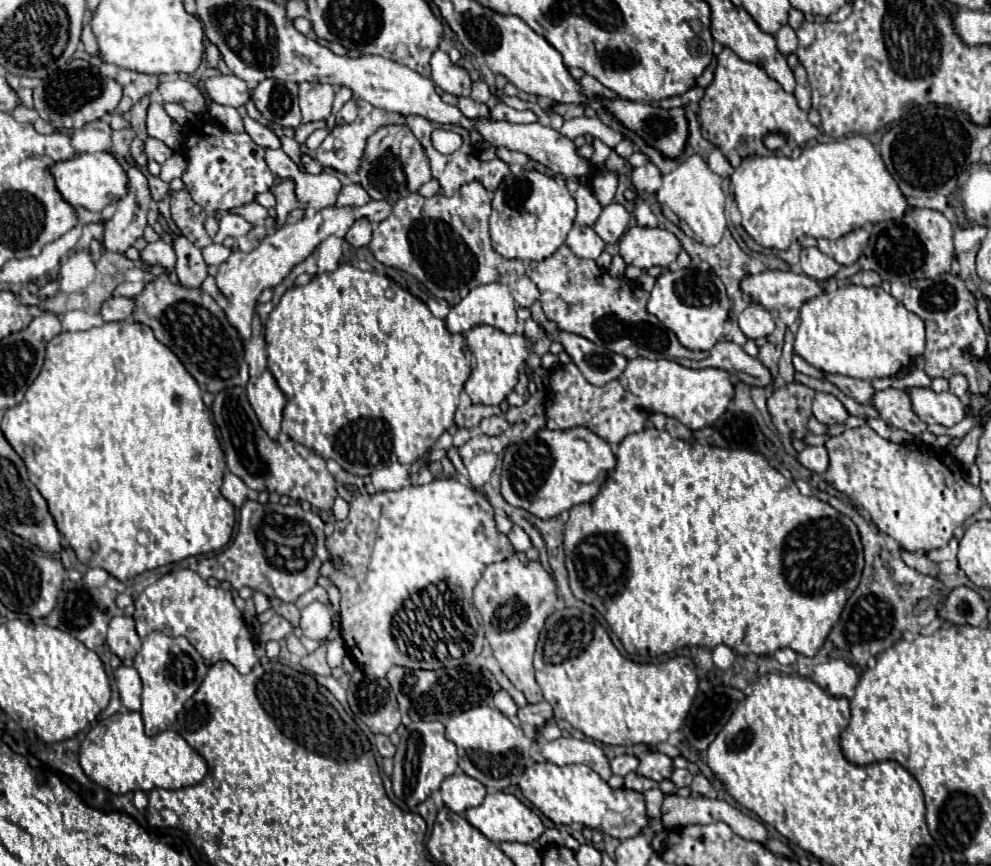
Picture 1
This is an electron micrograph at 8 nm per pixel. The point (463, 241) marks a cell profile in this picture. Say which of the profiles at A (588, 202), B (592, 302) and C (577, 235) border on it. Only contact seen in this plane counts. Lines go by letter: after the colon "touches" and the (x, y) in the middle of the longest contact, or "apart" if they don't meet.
A: apart
B: touches (532, 281)
C: apart

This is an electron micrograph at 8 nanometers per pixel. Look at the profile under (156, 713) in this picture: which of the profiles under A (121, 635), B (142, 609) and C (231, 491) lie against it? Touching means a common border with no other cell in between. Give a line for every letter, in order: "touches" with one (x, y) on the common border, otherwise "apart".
A: touches (138, 650)
B: touches (185, 638)
C: apart

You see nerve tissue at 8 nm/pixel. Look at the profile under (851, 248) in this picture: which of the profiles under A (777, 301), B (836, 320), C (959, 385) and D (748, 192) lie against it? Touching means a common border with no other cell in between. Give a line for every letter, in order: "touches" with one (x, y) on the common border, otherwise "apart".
A: apart
B: apart
C: apart
D: touches (841, 236)

